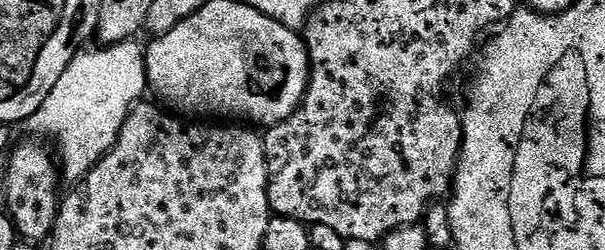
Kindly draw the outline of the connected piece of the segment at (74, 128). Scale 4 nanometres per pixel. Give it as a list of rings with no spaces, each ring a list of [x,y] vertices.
[[[131,39],[121,44],[95,46],[89,52],[77,52],[70,66],[62,70],[62,78],[54,82],[54,90],[46,94],[42,106],[38,106],[36,113],[27,120],[26,128],[37,132],[40,135],[37,137],[56,140],[65,181],[84,179],[85,174],[116,145],[130,110],[141,103],[143,96],[140,95],[148,88],[148,71],[144,65],[145,49],[136,43]]]

